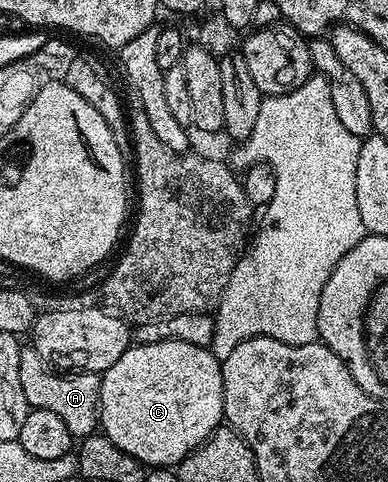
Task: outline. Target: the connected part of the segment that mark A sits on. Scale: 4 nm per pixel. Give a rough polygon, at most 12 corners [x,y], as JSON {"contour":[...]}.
{"contour":[[21,348],[29,406],[61,417],[73,438],[97,432],[101,374],[49,371]]}

